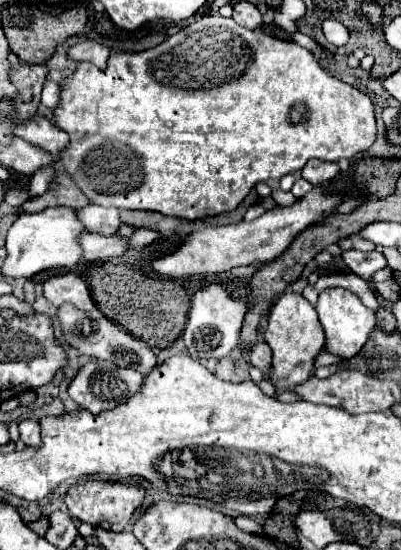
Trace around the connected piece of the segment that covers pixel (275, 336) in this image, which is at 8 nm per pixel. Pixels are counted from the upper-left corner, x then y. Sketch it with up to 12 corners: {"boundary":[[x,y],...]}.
{"boundary":[[283,293],[263,337],[277,393],[305,383],[325,337],[315,307]]}

